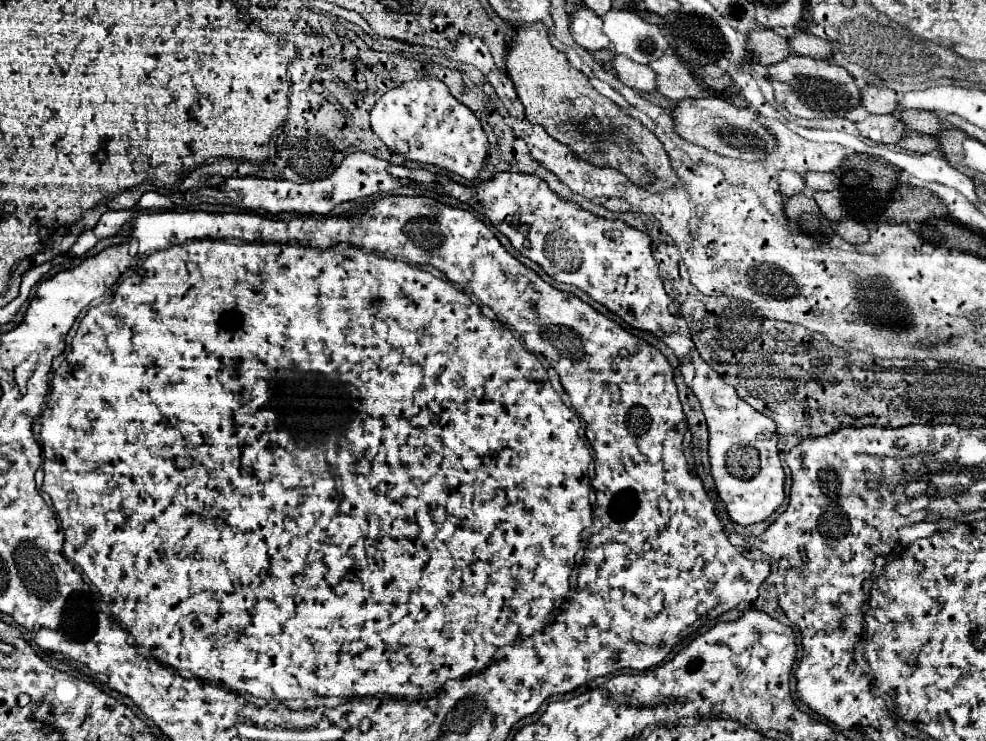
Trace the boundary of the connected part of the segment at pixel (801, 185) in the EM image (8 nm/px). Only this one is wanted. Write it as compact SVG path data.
M781 170L777 174L779 180L779 190L783 196L793 196L793 194L801 194L805 190L805 182L797 172L791 170Z

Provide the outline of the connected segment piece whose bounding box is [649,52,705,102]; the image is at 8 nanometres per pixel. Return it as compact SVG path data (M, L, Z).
M673 52L663 54L649 66L657 74L657 90L663 96L677 102L683 98L701 98L705 94L693 74L687 70L687 66Z

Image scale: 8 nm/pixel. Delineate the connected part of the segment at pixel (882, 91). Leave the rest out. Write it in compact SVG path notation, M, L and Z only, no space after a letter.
M863 86L861 88L861 106L869 114L891 114L899 108L899 96L885 86Z

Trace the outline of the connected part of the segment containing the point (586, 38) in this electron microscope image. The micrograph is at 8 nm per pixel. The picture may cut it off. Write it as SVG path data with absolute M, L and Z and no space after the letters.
M579 8L577 12L573 12L569 30L575 42L589 52L609 46L609 40L605 40L605 34L601 32L601 18L597 18L595 12L589 12L587 8Z

